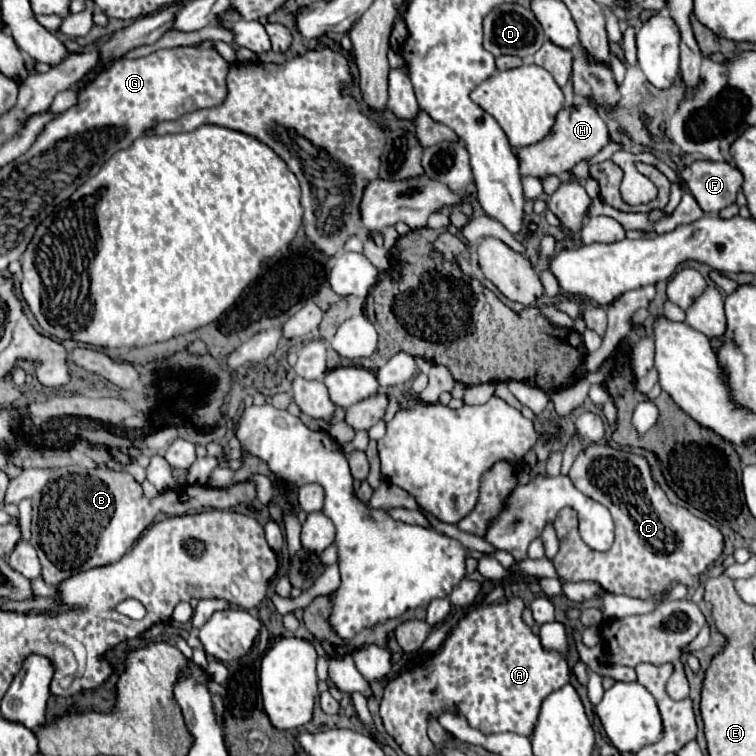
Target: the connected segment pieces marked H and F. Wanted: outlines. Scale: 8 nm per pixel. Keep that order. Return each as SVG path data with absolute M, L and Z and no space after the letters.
M583 103L583 105L565 107L557 113L557 121L555 121L555 129L551 131L551 137L545 137L543 141L539 141L539 145L517 149L519 173L523 177L537 177L541 181L549 175L561 177L563 173L573 169L573 165L577 165L579 161L593 157L607 143L609 143L607 123L597 115L597 111L591 105Z
M695 161L689 169L691 169L691 177L687 187L705 213L719 213L723 207L735 203L735 195L743 183L743 177L737 169L731 169L727 163L715 165L713 161Z

